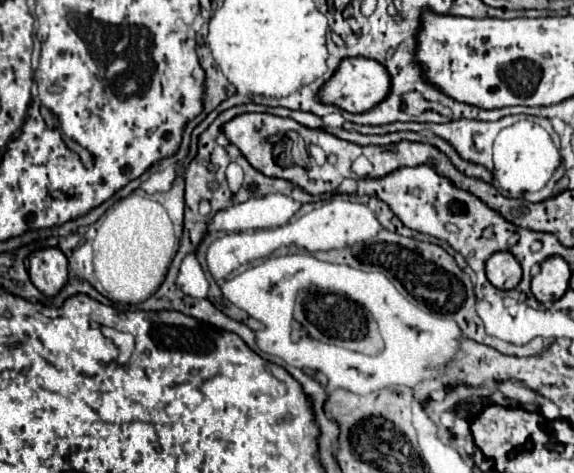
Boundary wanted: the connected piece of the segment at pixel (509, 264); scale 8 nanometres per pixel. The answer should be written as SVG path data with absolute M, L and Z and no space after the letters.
M494 252L486 260L486 276L496 288L510 290L520 282L522 268L520 268L518 260L514 258L514 254L510 254L510 252Z

